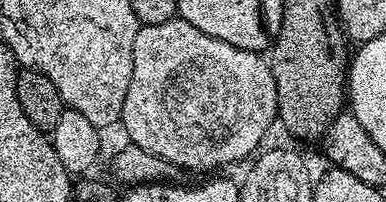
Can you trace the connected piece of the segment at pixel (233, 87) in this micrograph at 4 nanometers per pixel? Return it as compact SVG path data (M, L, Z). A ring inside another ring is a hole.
M179 17L165 21L162 25L141 26L137 30L134 37L134 65L130 77L130 89L126 89L126 101L120 114L122 128L124 127L125 133L132 138L129 139L131 146L146 149L146 153L154 153L154 157L162 157L178 169L186 167L190 171L212 171L215 167L236 163L239 159L246 158L248 154L251 156L261 146L259 143L263 141L264 134L271 129L272 122L274 124L277 122L277 105L278 93L274 89L272 65L263 54L246 49L234 49L234 45L226 45L226 41L218 41L218 37L210 37L206 33L202 33L202 29L190 25Z

